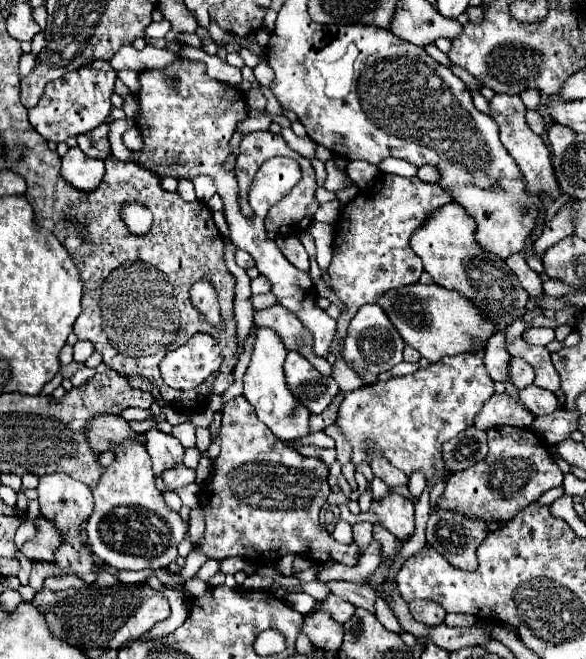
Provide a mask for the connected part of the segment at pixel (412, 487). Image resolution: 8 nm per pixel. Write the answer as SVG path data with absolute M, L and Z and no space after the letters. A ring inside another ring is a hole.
M417 471L417 473L413 473L411 479L409 479L409 491L411 491L413 497L419 497L423 489L425 489L425 475L423 475L421 471Z

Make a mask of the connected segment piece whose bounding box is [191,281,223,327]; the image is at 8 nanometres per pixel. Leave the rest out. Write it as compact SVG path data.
M197 281L191 287L191 301L193 305L207 317L211 325L221 327L221 317L219 317L219 303L217 303L217 293L213 291L209 281Z

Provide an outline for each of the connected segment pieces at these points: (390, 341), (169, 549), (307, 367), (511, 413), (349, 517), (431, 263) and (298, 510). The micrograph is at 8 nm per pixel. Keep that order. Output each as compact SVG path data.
M373 303L373 305L363 305L351 319L347 337L343 343L343 359L349 363L349 367L353 367L357 371L369 371L373 375L381 375L381 373L389 371L393 365L403 361L403 357L401 357L403 347L405 347L405 343L401 339L401 335L397 333L397 329L387 319L385 311Z
M125 441L125 445L119 445L113 451L117 453L115 461L105 469L105 473L99 479L99 485L93 489L95 507L93 507L93 515L87 521L87 537L89 537L91 551L101 561L117 569L143 571L143 569L169 567L177 557L177 545L183 541L187 533L187 525L183 523L179 513L171 511L165 505L161 491L155 487L155 475L151 471L151 459L145 447L141 443Z
M289 351L285 359L285 379L293 397L297 397L311 413L323 413L331 399L339 393L333 377L321 375L301 353Z
M493 395L489 401L481 407L481 411L475 417L475 427L489 429L491 425L515 425L515 427L531 427L535 415L531 415L521 403L509 401L509 395Z
M391 493L379 501L373 501L367 513L355 515L349 510L347 503L340 505L339 508L340 518L351 525L361 521L381 523L385 529L389 529L393 535L401 539L409 539L415 533L413 503L399 493Z
M447 203L443 209L435 211L421 229L417 229L409 241L411 249L423 259L425 271L433 281L445 289L453 289L465 295L485 317L485 321L495 323L495 333L501 333L525 313L529 293L521 289L517 275L493 253L481 249L475 239L475 221L457 203Z
M243 395L223 407L219 439L221 453L213 459L213 477L201 487L199 495L205 513L203 543L193 545L193 551L219 561L237 555L257 567L273 565L285 553L307 553L319 565L329 559L345 565L357 563L357 545L337 543L319 523L319 511L329 495L329 471L321 459L303 457L285 441L273 437Z

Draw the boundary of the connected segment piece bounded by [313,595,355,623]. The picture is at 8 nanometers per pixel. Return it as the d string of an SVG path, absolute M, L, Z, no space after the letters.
M329 595L325 601L317 603L313 611L329 611L329 615L331 615L337 623L345 623L347 619L353 617L355 607L349 605L349 601L343 601L343 599L339 599L339 597L335 597L335 595Z

